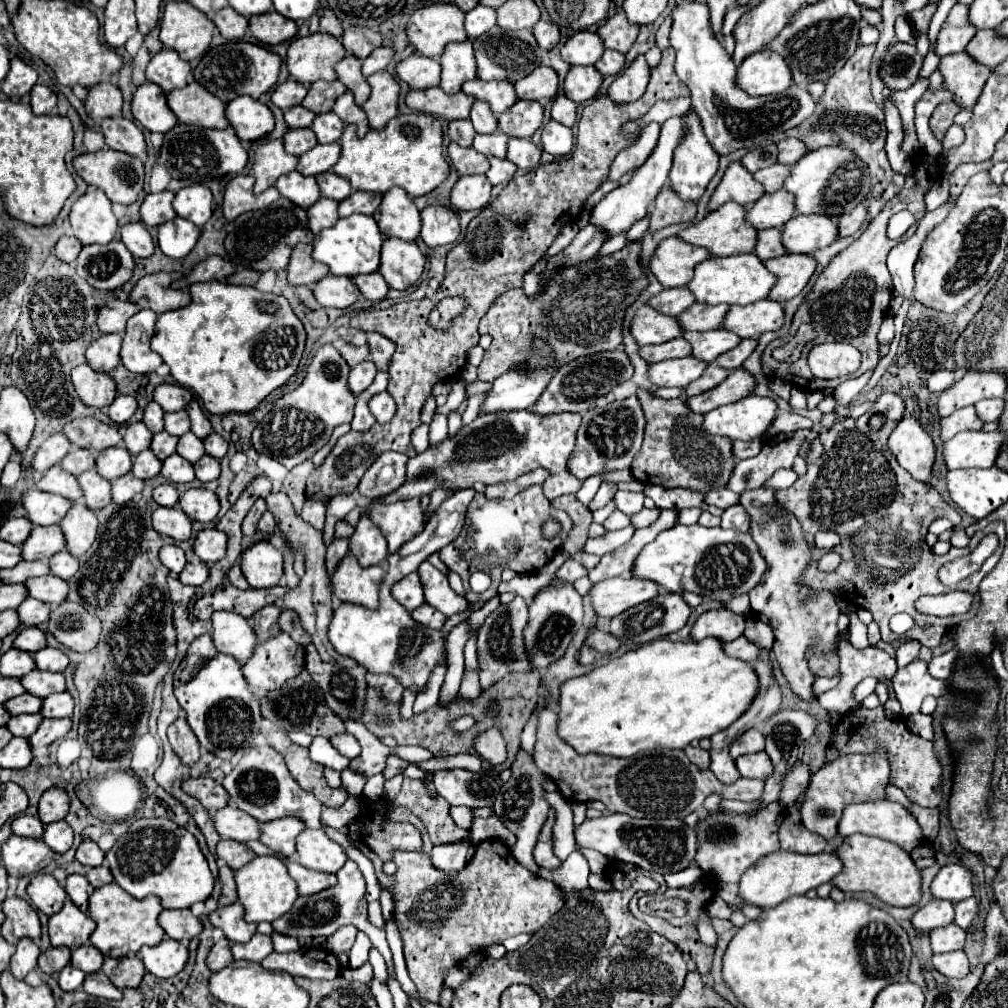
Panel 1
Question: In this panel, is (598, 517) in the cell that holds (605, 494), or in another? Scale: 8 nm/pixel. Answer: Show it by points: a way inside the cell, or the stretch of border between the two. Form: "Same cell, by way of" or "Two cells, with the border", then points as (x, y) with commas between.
Two cells, with the border (592, 513), (607, 505), (614, 498)

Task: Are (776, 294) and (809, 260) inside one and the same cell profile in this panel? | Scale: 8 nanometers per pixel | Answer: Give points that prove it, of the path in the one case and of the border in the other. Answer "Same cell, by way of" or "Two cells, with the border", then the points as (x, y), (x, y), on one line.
Same cell, by way of (793, 274)

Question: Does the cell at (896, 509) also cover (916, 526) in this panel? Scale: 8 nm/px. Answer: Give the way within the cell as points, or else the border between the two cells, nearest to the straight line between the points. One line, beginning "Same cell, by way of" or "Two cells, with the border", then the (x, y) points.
Same cell, by way of (908, 519)

